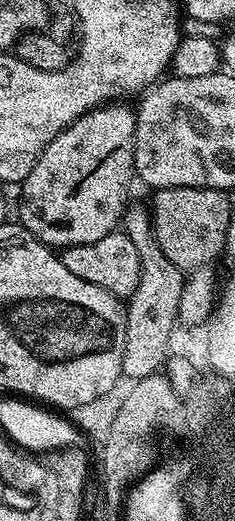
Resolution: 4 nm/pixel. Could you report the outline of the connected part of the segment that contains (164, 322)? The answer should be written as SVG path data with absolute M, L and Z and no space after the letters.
M130 205L123 215L123 232L135 244L139 256L139 280L135 292L127 300L127 340L123 340L122 375L126 379L151 376L166 365L170 353L169 341L173 338L173 325L181 311L181 296L186 290L186 271L167 260L159 240L155 240L150 211Z

